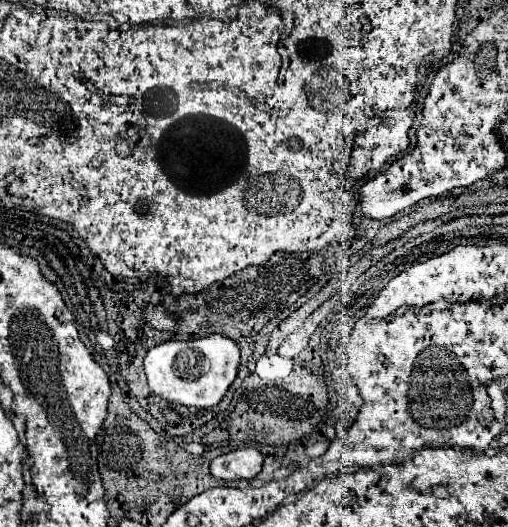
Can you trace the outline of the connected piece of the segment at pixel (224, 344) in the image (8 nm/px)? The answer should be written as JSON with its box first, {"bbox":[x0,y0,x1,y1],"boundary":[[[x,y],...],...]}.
{"bbox":[145,334,239,408],"boundary":[[[213,334],[199,340],[167,340],[153,346],[147,352],[145,374],[149,388],[165,398],[187,408],[213,408],[227,394],[229,386],[237,378],[239,370],[239,346],[221,334]]]}

